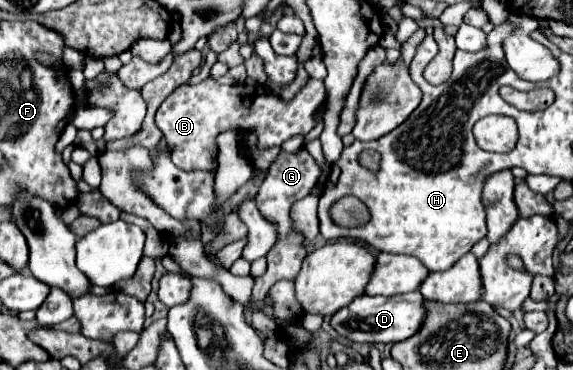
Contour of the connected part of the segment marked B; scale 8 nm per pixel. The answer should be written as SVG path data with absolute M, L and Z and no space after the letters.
M204 79L196 85L180 85L156 111L156 125L162 131L166 143L172 147L172 161L178 169L196 171L210 169L214 165L212 151L216 147L216 135L226 129L250 129L258 133L258 145L281 146L294 135L310 133L324 109L324 85L318 79L310 79L306 87L294 97L292 103L272 97L264 87L250 89L246 85L220 85L214 79Z

